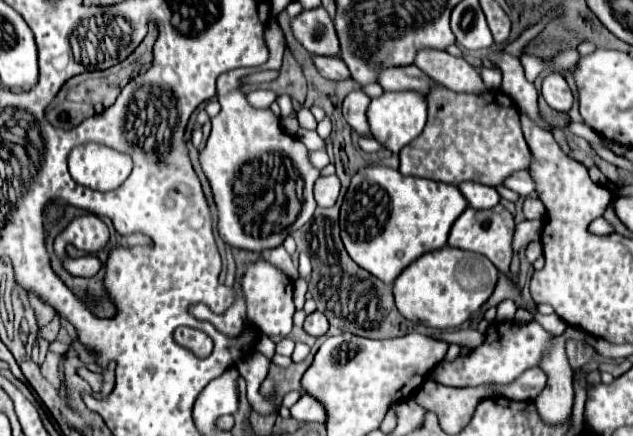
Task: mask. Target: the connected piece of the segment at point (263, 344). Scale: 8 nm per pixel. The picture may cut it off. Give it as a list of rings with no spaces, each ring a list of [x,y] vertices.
[[[259,336],[259,340],[257,340],[257,350],[259,350],[261,354],[265,354],[267,358],[273,358],[273,354],[275,354],[275,342],[273,342],[271,338],[267,338],[267,336]]]

